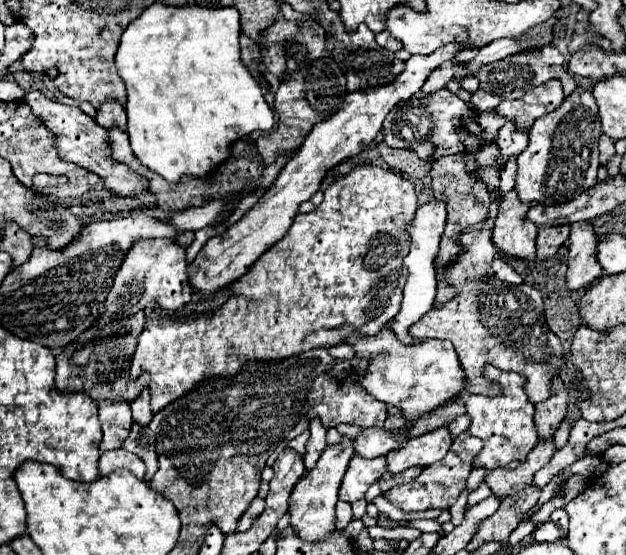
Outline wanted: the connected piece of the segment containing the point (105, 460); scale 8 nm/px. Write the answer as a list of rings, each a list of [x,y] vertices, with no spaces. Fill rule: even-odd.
[[[125,449],[105,451],[105,453],[101,455],[101,461],[99,461],[99,471],[101,471],[101,475],[109,475],[109,473],[113,473],[115,469],[127,469],[127,471],[131,471],[137,479],[143,479],[143,475],[145,475],[145,463],[143,463],[137,455],[131,455],[131,453],[125,451]]]

